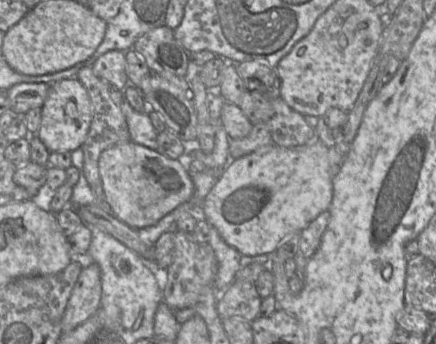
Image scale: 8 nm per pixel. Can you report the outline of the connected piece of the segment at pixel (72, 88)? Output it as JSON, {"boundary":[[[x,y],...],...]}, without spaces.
{"boundary":[[[77,78],[51,84],[41,108],[41,124],[36,135],[50,152],[72,152],[82,146],[92,120],[92,105],[86,88]]]}

